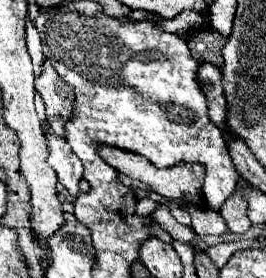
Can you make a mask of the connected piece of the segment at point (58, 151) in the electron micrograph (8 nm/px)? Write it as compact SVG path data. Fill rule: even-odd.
M45 119L41 123L41 129L45 133L47 139L47 147L49 147L49 159L47 163L57 171L59 183L73 195L77 197L79 191L79 181L83 175L83 165L79 161L79 157L71 151L71 147L67 145L65 137L59 137L53 129L51 129L51 121Z

